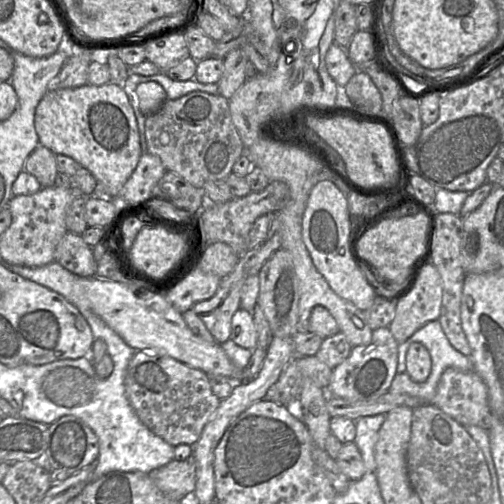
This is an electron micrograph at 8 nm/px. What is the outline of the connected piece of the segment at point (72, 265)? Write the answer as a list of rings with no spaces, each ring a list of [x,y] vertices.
[[[68,231],[55,249],[54,261],[79,277],[96,277],[97,264],[92,247],[84,242],[81,235]]]

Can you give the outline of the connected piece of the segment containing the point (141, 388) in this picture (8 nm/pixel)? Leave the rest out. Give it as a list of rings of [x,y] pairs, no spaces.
[[[135,351],[124,380],[126,398],[140,421],[155,435],[171,446],[181,444],[193,446],[218,408],[220,401],[212,392],[208,376],[201,370],[191,368],[167,355]]]

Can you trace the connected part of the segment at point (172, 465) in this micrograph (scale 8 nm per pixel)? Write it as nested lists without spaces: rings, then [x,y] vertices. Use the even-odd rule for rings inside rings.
[[[193,454],[184,461],[172,460],[148,474],[155,485],[171,499],[180,501],[195,490],[196,462]]]

